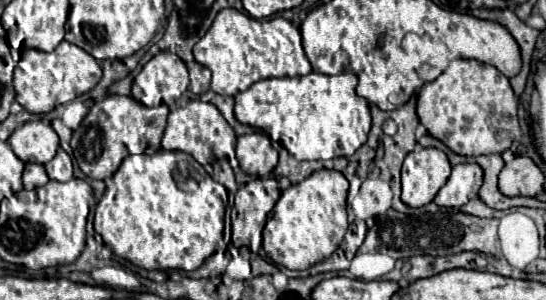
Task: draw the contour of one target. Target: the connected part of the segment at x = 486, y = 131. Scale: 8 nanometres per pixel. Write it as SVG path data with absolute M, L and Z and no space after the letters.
M453 60L437 80L425 84L419 90L417 114L433 138L463 156L505 152L519 136L517 98L509 78L479 60Z

